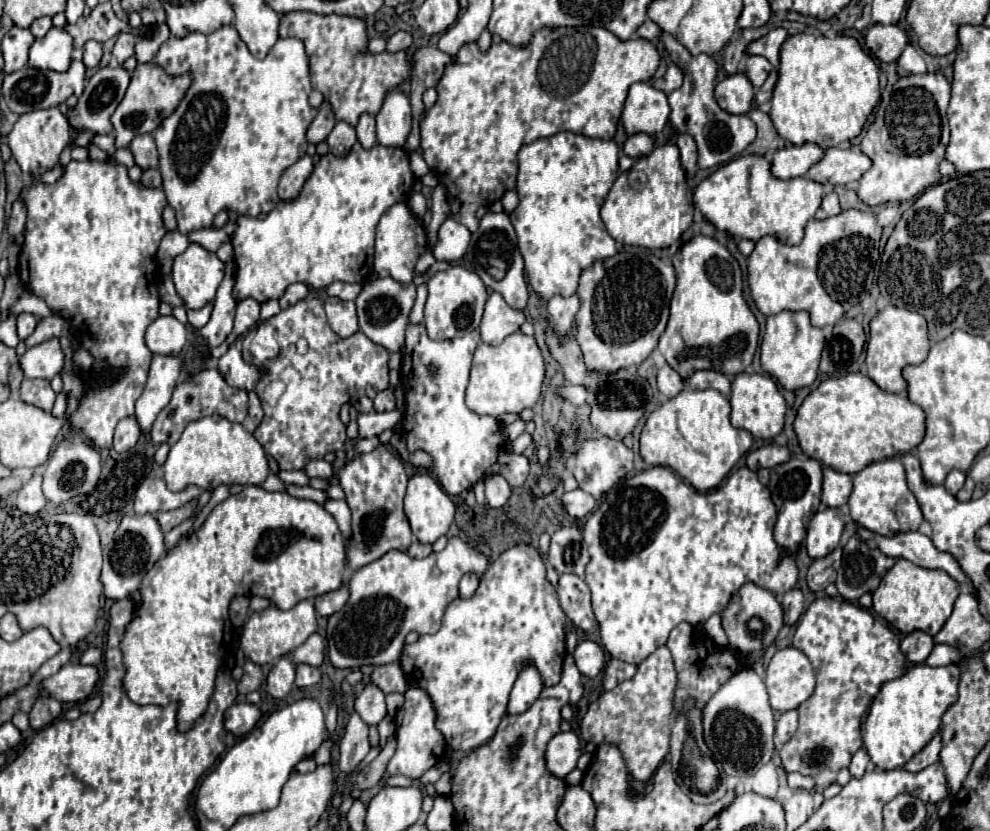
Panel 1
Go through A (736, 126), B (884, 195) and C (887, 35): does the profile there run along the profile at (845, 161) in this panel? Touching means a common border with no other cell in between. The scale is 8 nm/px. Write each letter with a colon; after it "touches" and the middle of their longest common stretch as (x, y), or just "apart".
A: apart
B: touches (870, 166)
C: apart

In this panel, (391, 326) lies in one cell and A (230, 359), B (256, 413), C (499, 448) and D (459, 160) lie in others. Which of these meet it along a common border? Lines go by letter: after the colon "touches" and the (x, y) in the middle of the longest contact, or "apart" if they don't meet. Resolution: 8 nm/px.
A: apart
B: apart
C: touches (404, 337)
D: apart

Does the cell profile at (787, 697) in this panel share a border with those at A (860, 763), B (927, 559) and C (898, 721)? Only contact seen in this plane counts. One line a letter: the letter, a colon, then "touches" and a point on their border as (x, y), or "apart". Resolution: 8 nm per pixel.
A: apart
B: apart
C: apart

